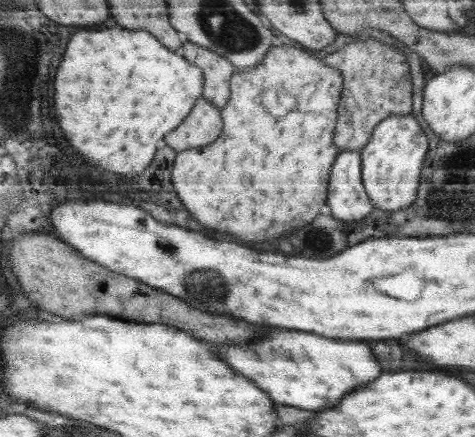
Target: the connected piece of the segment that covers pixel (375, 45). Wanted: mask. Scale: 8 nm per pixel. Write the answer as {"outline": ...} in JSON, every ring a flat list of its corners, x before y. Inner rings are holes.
{"outline":[[366,35,337,53,331,52,323,61,329,61,329,65,335,63,337,69,345,69,345,101,341,101,341,125,337,125,337,145,341,145,341,150,362,150,380,121,411,113,413,91,409,65,401,51,389,49,387,44]]}

